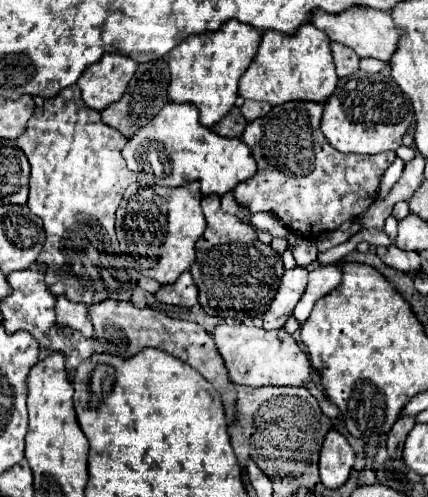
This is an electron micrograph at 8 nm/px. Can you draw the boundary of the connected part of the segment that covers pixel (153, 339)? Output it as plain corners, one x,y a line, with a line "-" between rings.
102,300
100,304
90,304
88,312
90,312
90,320
94,324
94,338
102,344
104,352
116,354
116,356
126,354
124,358
130,358
138,350
142,350
146,346
154,346
154,348
160,348
160,350
188,362
208,382
214,384
214,388
222,396
226,418
228,418
228,422
232,422
234,404
236,404
236,390
234,390
234,386
232,386
232,382
226,374
224,360
214,346
212,334
208,334
200,324
188,322
188,320
174,320
174,318
166,316
162,310
156,310
156,308
138,308
130,300
128,302

